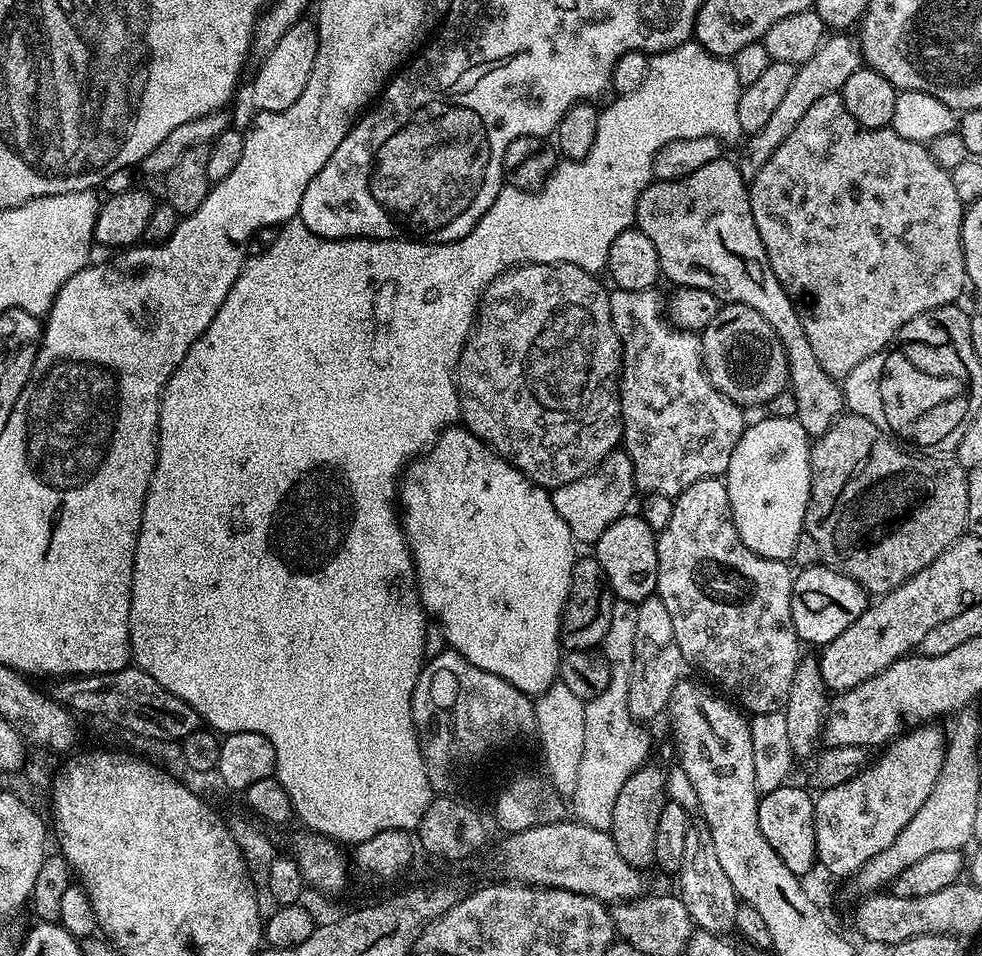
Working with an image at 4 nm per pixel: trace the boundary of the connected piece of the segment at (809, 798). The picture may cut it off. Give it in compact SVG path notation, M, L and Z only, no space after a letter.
M785 782L780 788L763 793L759 797L758 806L758 830L762 830L762 838L774 848L774 854L786 864L786 870L793 872L795 876L804 878L813 867L817 867L816 858L816 805L813 793L808 793L804 788L795 788L792 782Z

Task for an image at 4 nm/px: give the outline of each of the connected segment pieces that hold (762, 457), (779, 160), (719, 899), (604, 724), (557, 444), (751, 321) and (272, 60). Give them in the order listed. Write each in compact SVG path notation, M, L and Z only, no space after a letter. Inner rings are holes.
M768 416L757 424L749 423L734 454L730 454L730 466L726 473L726 487L730 498L732 520L736 523L742 542L752 552L767 560L791 561L798 534L805 532L804 519L812 485L812 450L810 437L794 418Z
M838 94L827 96L826 98L818 98L818 102L814 102L814 106L810 106L810 110L806 110L806 115L802 117L802 122L798 122L798 126L794 126L794 130L790 130L790 138L786 138L780 143L778 150L774 150L774 154L770 154L770 162L766 162L766 166L762 166L762 170L758 170L758 174L750 181L748 197L750 198L750 206L752 207L754 226L758 226L758 234L762 238L762 246L766 246L766 254L768 255L770 266L774 270L774 274L778 278L780 285L788 290L788 295L792 297L797 305L802 306L799 309L800 320L804 324L806 338L810 342L810 347L814 349L814 358L818 358L822 370L833 378L843 378L847 376L850 370L854 370L854 366L858 366L858 362L862 362L866 358L874 356L878 352L883 352L889 344L895 341L901 326L906 322L910 322L920 312L933 313L936 308L941 308L947 304L956 304L957 301L959 301L959 296L963 294L964 288L966 289L964 247L962 246L962 222L964 221L966 204L965 201L958 198L958 190L954 190L954 182L952 181L950 173L946 170L942 170L942 166L938 166L938 162L934 162L934 158L929 154L924 144L902 138L891 126L886 128L863 128L854 118L854 114L850 114L850 110L846 110L844 100Z
M702 818L689 823L686 830L686 854L682 854L682 866L678 873L680 901L686 906L693 925L699 931L713 932L723 937L724 932L732 932L736 926L738 906L742 903L734 886L730 886L730 878L726 878L726 870L718 862L718 854L714 850L714 838L710 838L710 830Z
M616 600L610 614L610 630L602 651L606 662L610 662L610 686L602 690L598 698L587 701L584 706L584 742L582 761L578 768L577 785L570 797L573 817L581 824L594 829L609 831L612 827L614 802L626 784L630 774L644 766L649 759L650 744L641 725L632 719L628 709L628 679L634 666L634 633L638 622L635 604ZM648 756L648 757L647 757Z
M522 264L509 268L485 290L480 301L480 311L476 323L460 352L458 365L458 395L463 427L475 434L481 442L491 447L497 456L514 465L519 472L541 488L555 490L570 482L578 482L590 474L611 452L617 451L622 440L622 421L620 418L620 390L618 377L622 367L620 359L620 339L614 330L610 314L609 289L599 284L593 273L576 264Z
M725 303L699 337L704 372L727 400L741 406L764 406L770 398L774 398L774 394L789 387L784 343L774 334L770 322L758 314L758 310L745 304Z
M305 18L298 21L282 38L274 50L270 50L267 56L259 61L260 69L252 80L252 104L253 109L261 112L281 112L294 102L306 90L306 82L310 82L310 74L314 70L314 58L320 45L320 34L315 23Z

